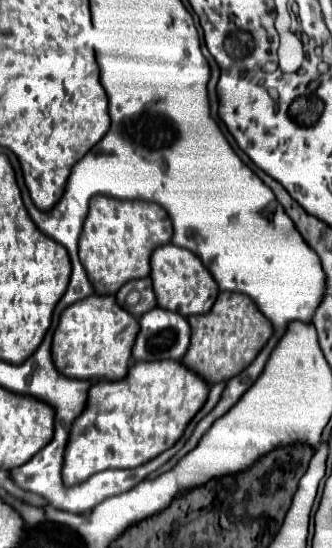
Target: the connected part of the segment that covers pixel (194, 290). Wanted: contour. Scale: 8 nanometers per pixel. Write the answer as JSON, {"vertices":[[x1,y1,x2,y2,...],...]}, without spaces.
{"vertices":[[173,244,159,246,151,254,151,280,153,280,157,304,165,310,179,312,181,316,209,312,219,294,219,290,215,288,217,284,209,274,209,270,203,266,203,262,193,252]]}

